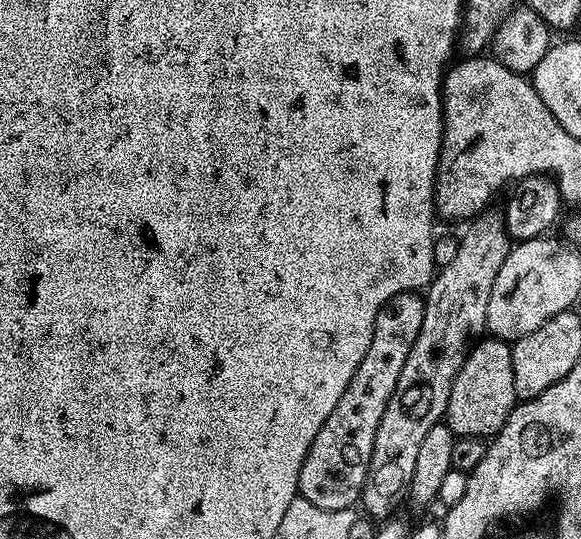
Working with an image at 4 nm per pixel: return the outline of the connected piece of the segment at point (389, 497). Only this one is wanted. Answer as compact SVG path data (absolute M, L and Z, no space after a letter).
M500 212L478 213L464 229L465 234L460 234L459 237L455 259L440 266L427 286L424 294L423 327L419 327L419 335L411 347L411 355L407 355L407 363L403 363L403 371L399 371L399 383L383 411L383 419L379 419L379 431L375 431L375 447L371 451L371 463L365 476L365 486L361 488L359 505L360 508L365 508L362 509L364 516L377 523L389 521L396 514L393 512L401 504L406 504L411 475L415 475L419 446L431 427L442 424L447 411L447 399L451 399L451 383L455 383L455 375L459 375L459 367L463 367L465 356L486 332L485 320L487 303L491 300L491 287L495 287L495 275L499 275L511 248L508 227Z

